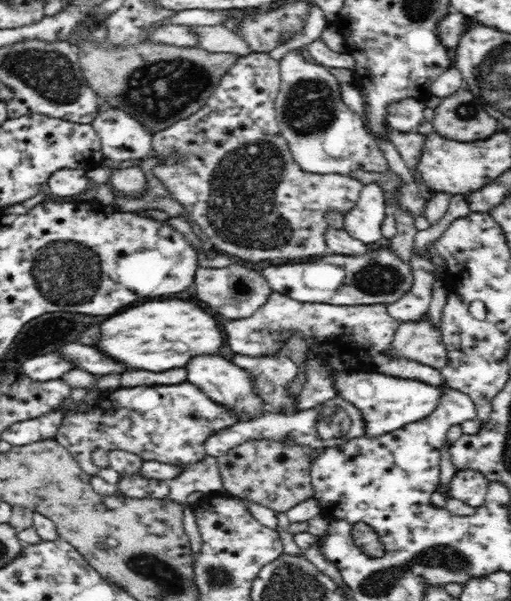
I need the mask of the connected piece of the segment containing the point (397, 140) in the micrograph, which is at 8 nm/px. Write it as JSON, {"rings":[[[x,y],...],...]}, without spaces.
{"rings":[[[388,121],[383,122],[383,125],[387,127],[387,139],[400,152],[401,158],[405,161],[405,165],[411,171],[411,175],[415,177],[414,184],[425,185],[421,173],[417,170],[418,160],[421,158],[423,144],[425,144],[425,135],[421,135],[415,131],[399,132],[388,124]]]}

